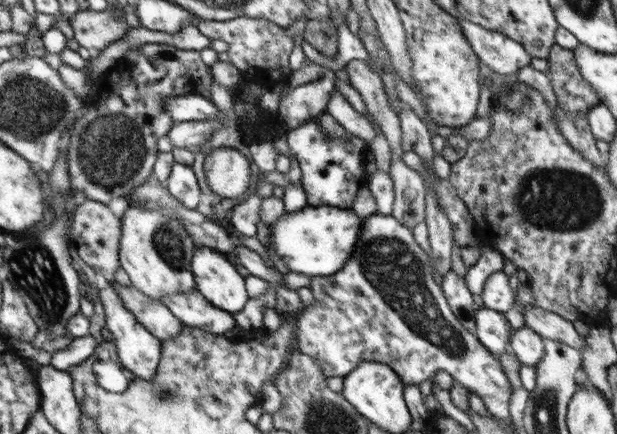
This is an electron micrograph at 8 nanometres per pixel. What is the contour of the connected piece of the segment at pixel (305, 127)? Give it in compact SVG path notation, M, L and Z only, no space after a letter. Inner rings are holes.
M315 117L288 131L287 140L291 154L297 158L303 173L301 186L307 196L308 205L350 209L357 192L368 186L369 178L365 173L363 154L369 145L355 136L329 139Z

